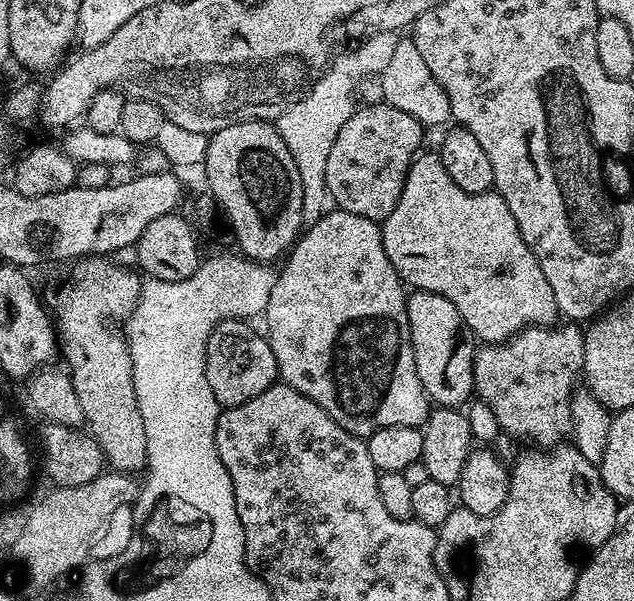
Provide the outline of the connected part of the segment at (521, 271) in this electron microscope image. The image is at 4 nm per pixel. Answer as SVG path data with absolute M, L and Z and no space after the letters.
M424 151L412 161L402 195L394 211L382 222L382 232L390 263L394 263L394 271L398 271L405 286L430 291L433 297L450 299L450 303L458 307L458 315L462 315L473 338L484 343L499 343L508 341L523 329L548 327L557 320L554 291L550 291L550 283L546 283L546 275L542 275L534 251L530 251L526 239L522 239L518 223L514 215L510 215L510 207L506 207L495 191L462 191L462 187L446 175L439 152Z

